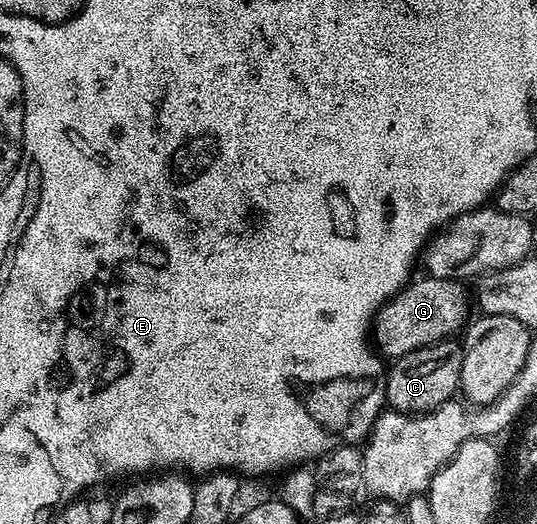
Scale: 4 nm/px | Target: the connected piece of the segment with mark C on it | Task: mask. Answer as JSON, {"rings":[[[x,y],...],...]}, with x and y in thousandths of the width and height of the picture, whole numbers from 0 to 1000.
{"rings":[[[845,647],[816,651],[739,683],[719,714],[719,773],[737,788],[801,788],[840,763],[857,742],[864,672],[862,660],[849,653]]]}

